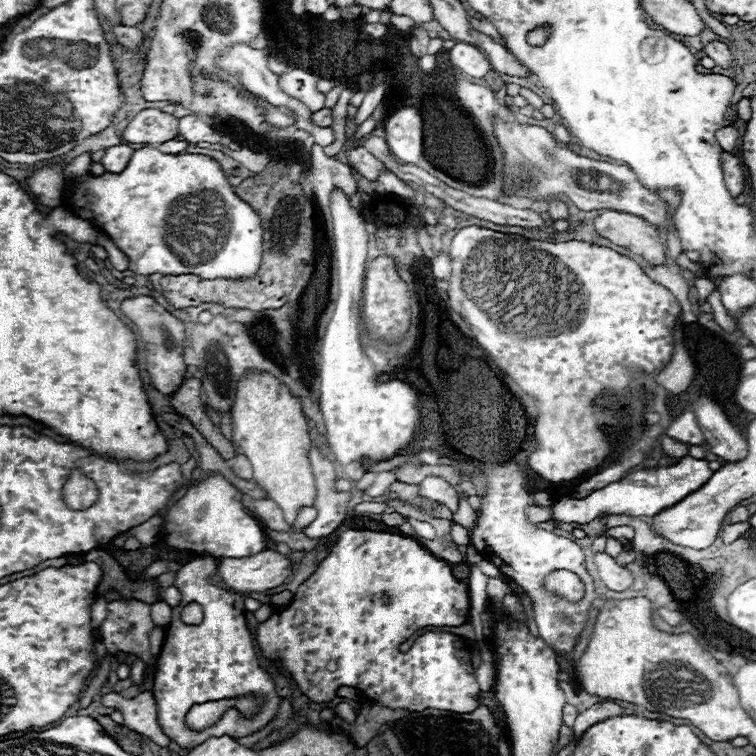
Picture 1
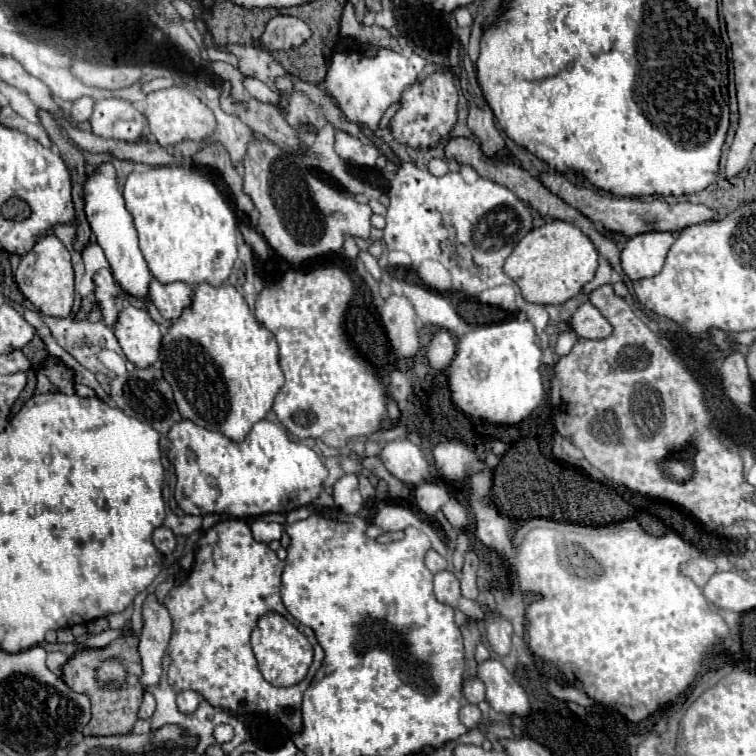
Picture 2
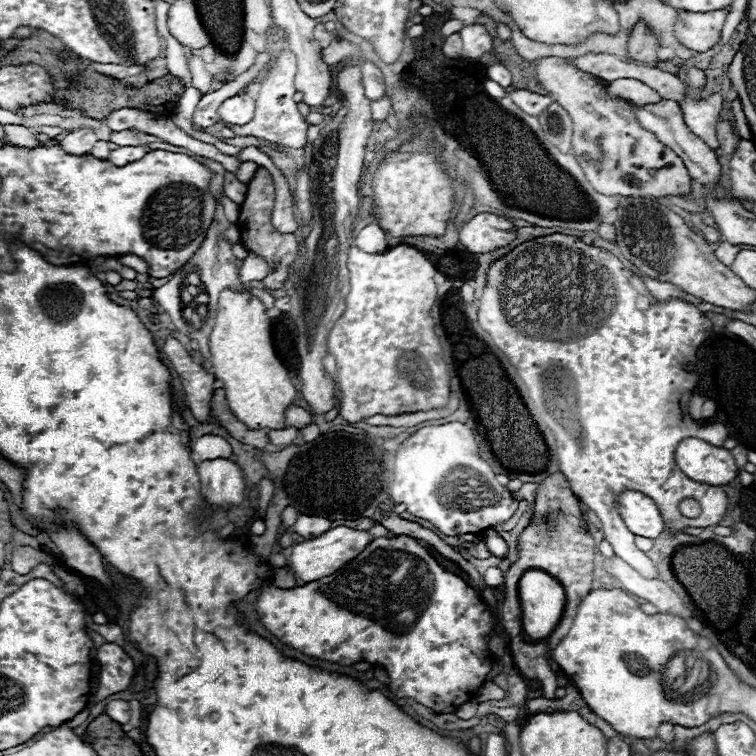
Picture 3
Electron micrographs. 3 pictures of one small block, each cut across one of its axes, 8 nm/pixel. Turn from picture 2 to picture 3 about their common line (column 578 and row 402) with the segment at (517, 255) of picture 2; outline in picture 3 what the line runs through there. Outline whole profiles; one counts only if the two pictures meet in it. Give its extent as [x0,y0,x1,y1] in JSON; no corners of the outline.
[210,290,296,430]

